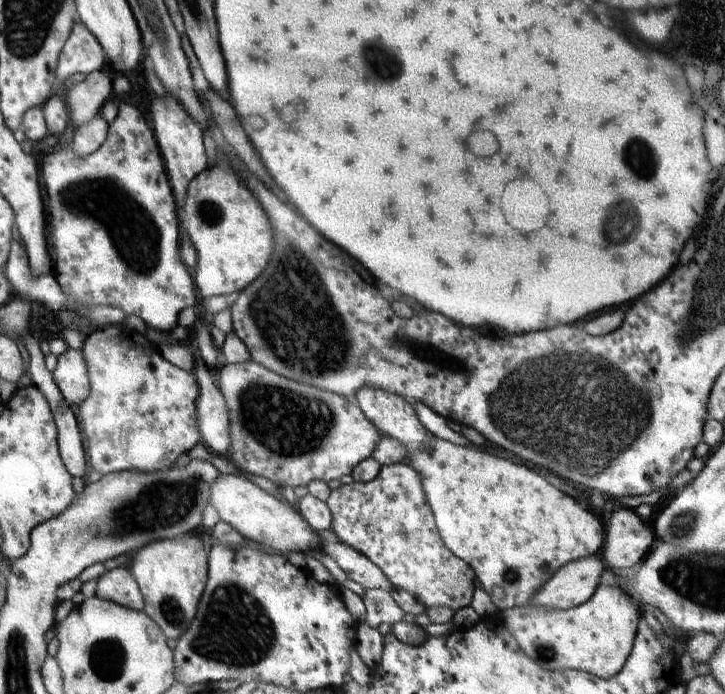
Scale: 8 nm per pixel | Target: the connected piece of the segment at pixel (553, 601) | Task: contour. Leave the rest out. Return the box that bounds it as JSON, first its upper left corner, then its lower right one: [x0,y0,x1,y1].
[532,555,607,610]

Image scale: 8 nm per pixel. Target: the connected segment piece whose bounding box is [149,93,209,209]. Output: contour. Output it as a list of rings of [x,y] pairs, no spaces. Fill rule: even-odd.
[[[167,93],[162,98],[156,98],[152,102],[149,123],[161,150],[172,194],[174,195],[178,209],[181,209],[184,200],[186,200],[186,188],[188,188],[188,184],[206,166],[209,166],[204,151],[204,143],[202,142],[202,126],[188,114],[188,110],[182,104],[178,104]]]

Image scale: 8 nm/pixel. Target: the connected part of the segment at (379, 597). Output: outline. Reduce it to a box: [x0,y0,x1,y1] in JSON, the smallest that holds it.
[362,590,406,629]

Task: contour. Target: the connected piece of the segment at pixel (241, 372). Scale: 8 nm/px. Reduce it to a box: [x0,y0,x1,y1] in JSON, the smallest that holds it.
[214,360,380,491]

